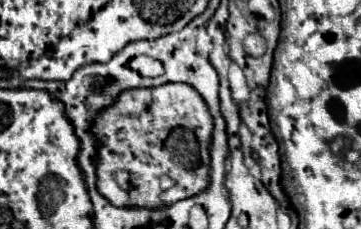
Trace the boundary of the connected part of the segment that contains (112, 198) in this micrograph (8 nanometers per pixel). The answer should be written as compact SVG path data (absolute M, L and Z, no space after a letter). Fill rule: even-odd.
M169 82L169 84L161 84L161 86L157 86L157 88L131 88L131 90L125 90L125 92L121 92L119 96L117 96L117 100L109 106L109 108L103 108L99 114L97 114L97 120L93 120L93 128L89 128L91 132L93 132L93 138L97 140L97 156L95 156L95 172L97 172L97 192L101 192L101 196L105 196L113 206L147 206L147 208L153 208L153 206L159 206L159 204L171 204L171 202L177 202L177 200L181 200L181 198L189 198L189 196L195 196L195 194L199 194L201 190L205 190L207 188L207 184L209 184L209 144L211 144L211 132L213 132L213 118L211 118L211 114L209 114L209 108L207 108L207 104L205 104L205 100L201 98L201 94L193 88L193 86L189 86L189 84L173 84L173 82ZM173 128L185 128L185 134L181 136L179 134L179 142L175 144L175 150L171 152L171 150L167 150L165 148L165 138L169 136L169 132L173 130ZM121 168L125 168L129 174L131 174L131 190L123 190L117 182L115 182L115 178L113 178L113 174L117 172L117 170L121 170ZM161 174L167 174L169 178L173 178L175 180L175 184L177 186L173 186L173 188L169 188L169 190L161 190L159 188L159 176Z

